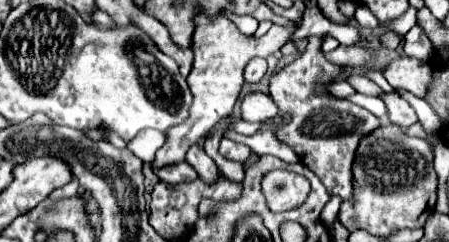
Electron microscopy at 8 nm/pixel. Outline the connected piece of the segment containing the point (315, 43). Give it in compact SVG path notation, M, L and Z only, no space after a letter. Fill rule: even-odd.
M311 36L307 50L291 64L287 64L283 70L273 74L269 94L273 102L279 106L279 114L273 118L273 124L281 124L283 114L291 114L291 122L285 124L279 132L277 138L289 144L301 162L315 172L323 186L327 188L329 194L339 194L343 200L351 198L351 164L355 156L355 148L359 140L367 134L373 132L381 122L375 118L371 112L347 102L347 100L337 100L327 94L325 86L337 78L343 68L335 66L323 56L321 50L323 38Z

